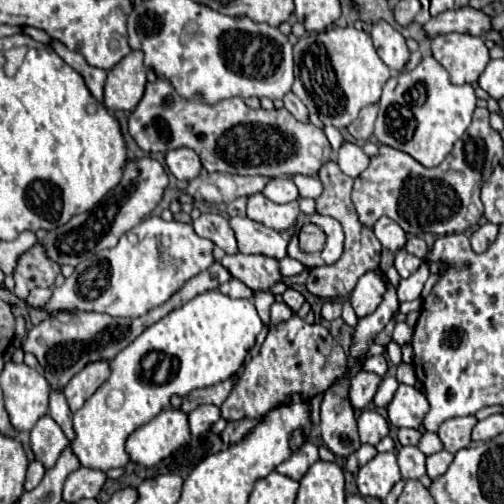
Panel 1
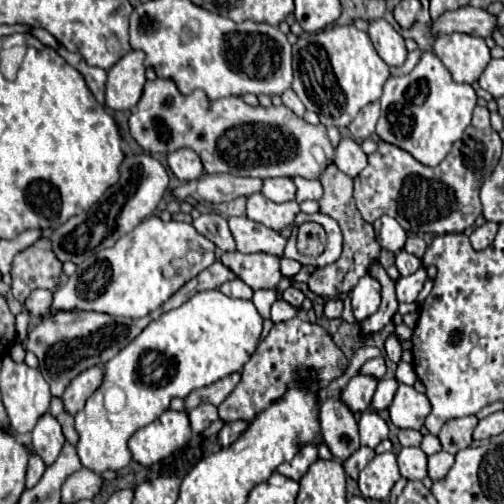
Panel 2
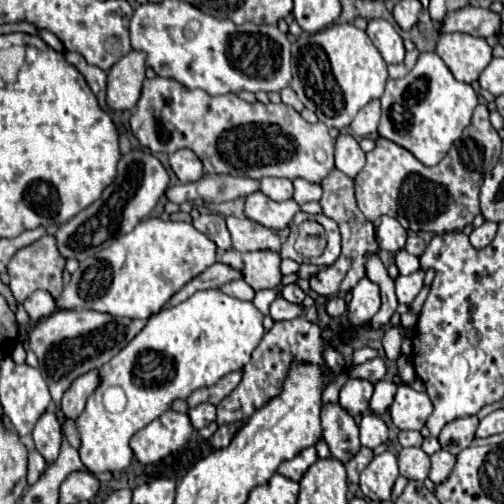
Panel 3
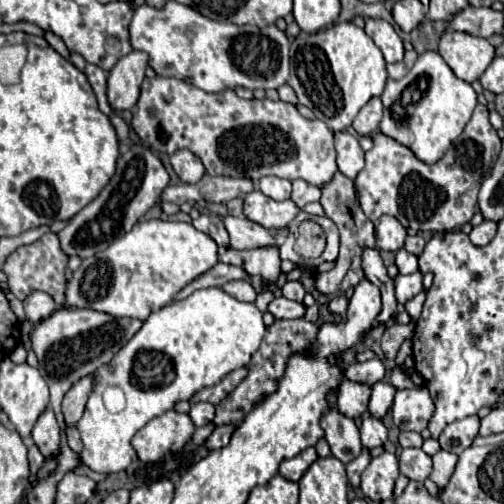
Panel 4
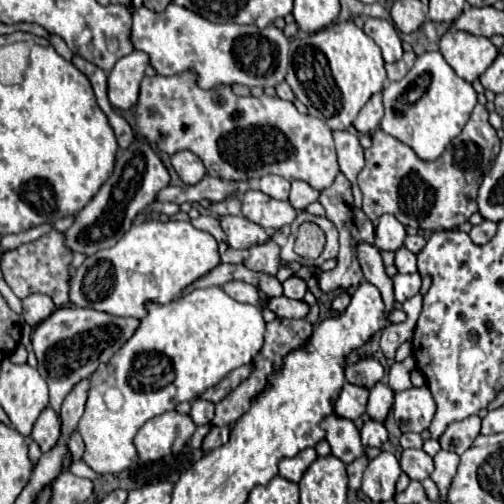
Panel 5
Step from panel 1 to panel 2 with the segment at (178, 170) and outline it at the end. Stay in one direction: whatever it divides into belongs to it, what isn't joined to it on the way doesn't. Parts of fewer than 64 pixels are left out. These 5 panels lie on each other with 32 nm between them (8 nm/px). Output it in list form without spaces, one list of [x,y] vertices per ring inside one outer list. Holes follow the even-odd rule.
[[[182,148],[176,152],[168,154],[168,164],[170,170],[176,174],[176,178],[180,178],[182,182],[190,182],[202,176],[202,162],[198,158],[196,152]]]

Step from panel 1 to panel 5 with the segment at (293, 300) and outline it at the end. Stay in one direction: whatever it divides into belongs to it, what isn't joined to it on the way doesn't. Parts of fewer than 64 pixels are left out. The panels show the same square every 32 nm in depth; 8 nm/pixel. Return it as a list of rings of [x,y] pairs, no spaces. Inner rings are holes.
[[[290,276],[282,286],[284,286],[284,296],[294,298],[294,300],[302,300],[306,294],[306,288],[308,288],[300,276]]]

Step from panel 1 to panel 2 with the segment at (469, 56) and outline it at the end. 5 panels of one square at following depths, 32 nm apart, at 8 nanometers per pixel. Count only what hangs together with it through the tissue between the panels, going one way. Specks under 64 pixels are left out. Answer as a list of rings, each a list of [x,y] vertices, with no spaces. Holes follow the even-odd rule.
[[[468,34],[438,36],[434,42],[434,54],[450,70],[456,82],[466,84],[476,82],[490,62],[490,48],[484,38]]]

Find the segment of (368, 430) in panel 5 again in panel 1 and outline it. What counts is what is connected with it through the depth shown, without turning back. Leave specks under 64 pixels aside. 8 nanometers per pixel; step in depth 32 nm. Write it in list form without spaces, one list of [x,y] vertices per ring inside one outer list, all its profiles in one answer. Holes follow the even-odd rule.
[[[366,408],[358,418],[358,432],[362,444],[376,446],[384,436],[388,436],[388,422],[376,410]]]

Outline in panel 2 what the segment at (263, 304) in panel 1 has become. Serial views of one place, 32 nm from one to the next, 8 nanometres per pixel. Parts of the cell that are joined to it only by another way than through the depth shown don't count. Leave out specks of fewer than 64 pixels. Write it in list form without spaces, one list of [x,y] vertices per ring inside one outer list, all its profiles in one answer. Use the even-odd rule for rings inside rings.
[[[274,289],[254,292],[252,301],[264,320],[270,318],[270,308],[276,299],[277,292]]]

